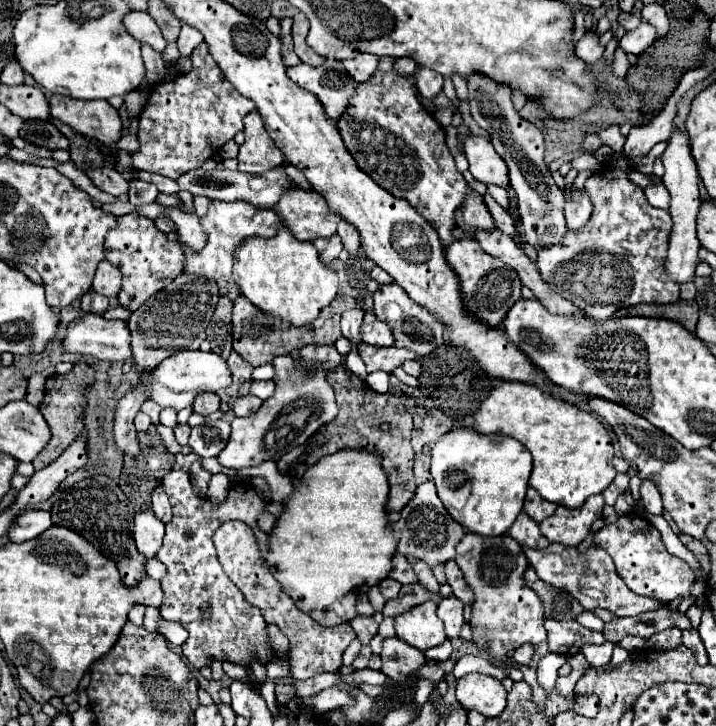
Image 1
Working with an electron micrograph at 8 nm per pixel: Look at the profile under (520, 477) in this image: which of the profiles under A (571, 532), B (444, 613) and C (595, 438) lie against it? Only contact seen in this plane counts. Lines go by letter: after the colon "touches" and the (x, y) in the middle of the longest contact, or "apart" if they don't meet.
A: apart
B: apart
C: touches (515, 440)

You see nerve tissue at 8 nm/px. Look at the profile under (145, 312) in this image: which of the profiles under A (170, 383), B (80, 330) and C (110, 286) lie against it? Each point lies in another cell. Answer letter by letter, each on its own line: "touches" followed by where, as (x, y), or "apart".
A: touches (170, 356)
B: touches (130, 338)
C: apart

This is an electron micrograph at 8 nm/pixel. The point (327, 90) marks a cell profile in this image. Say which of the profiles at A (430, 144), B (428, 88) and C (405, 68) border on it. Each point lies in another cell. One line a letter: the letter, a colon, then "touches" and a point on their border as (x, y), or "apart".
A: touches (348, 102)
B: apart
C: apart

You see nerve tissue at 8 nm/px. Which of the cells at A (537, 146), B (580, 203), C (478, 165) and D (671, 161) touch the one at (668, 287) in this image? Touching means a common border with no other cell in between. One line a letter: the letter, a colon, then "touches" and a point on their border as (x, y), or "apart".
A: touches (554, 244)
B: touches (590, 214)
C: apart
D: touches (667, 252)

